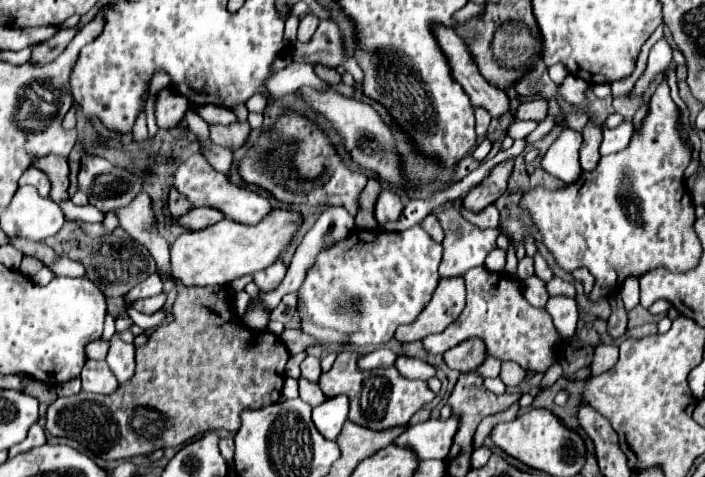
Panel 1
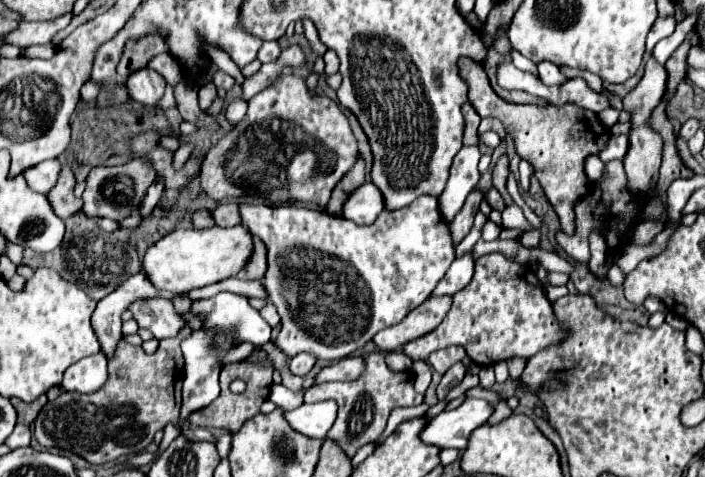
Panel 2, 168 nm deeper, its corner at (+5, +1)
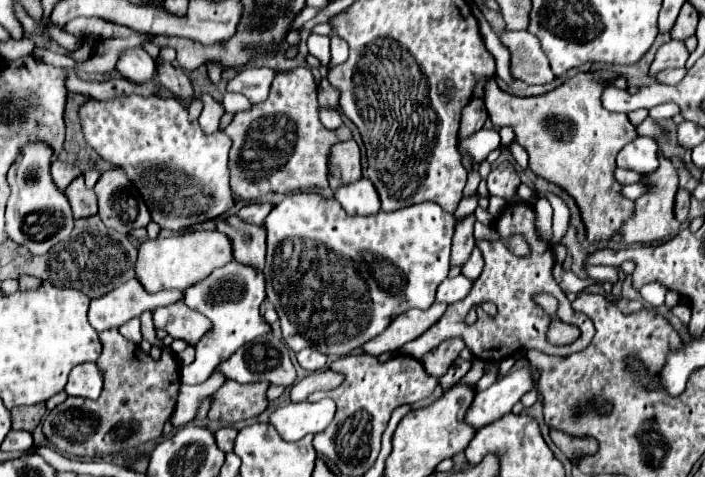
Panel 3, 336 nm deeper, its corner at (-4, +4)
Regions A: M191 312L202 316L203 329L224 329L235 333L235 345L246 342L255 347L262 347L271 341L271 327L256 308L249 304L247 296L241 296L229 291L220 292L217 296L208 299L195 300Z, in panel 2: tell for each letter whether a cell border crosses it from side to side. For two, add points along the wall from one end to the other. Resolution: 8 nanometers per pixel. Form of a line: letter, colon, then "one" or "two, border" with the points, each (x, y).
A: one

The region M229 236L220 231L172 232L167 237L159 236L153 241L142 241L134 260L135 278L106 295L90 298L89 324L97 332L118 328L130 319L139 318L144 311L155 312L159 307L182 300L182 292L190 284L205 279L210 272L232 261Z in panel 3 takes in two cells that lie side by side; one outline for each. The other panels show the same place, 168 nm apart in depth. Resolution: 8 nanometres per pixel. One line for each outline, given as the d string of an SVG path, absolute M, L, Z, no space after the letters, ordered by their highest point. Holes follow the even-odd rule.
M184 231L172 232L167 237L159 236L153 241L142 241L134 260L134 275L137 282L147 293L161 290L179 290L184 292L190 284L205 279L210 272L232 261L232 249L229 236L220 231Z
M137 279L126 281L106 295L90 298L89 324L97 332L118 328L130 319L139 318L144 311L155 312L159 307L182 300L179 290L161 290L147 293Z

